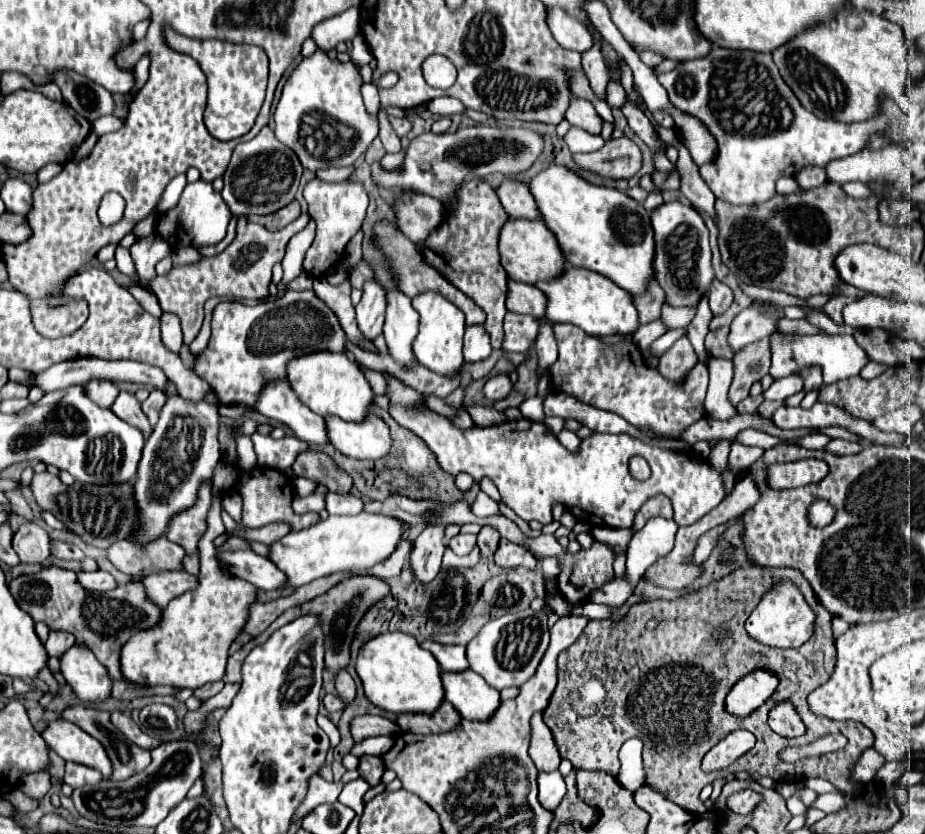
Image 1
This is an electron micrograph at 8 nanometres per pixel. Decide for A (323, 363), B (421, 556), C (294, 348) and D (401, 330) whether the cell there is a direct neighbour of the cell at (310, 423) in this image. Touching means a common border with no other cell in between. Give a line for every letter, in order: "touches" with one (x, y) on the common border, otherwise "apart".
A: touches (301, 401)
B: apart
C: touches (263, 387)
D: apart

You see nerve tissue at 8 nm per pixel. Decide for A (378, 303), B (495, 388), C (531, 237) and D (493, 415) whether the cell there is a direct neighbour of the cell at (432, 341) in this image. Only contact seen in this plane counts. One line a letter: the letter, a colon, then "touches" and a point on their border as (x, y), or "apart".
A: apart
B: apart
C: apart
D: apart

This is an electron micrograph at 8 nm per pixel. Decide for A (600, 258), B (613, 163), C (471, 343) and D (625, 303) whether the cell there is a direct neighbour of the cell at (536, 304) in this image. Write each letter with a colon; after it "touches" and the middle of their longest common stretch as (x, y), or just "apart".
A: apart
B: apart
C: apart
D: touches (546, 299)

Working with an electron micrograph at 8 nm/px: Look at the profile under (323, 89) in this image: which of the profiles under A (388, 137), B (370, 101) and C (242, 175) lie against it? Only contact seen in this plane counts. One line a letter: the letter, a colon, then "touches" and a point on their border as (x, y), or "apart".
A: touches (378, 125)
B: touches (364, 102)
C: touches (289, 147)

